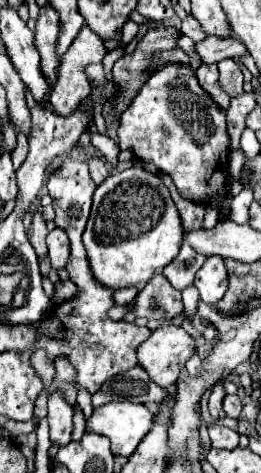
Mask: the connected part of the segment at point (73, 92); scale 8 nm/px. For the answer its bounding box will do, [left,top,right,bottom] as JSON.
[50,26,106,116]

